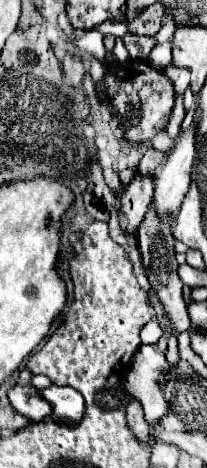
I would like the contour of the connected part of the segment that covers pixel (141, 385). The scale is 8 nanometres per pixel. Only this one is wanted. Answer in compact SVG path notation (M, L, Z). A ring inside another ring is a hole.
M140 346L126 372L128 394L142 402L150 426L150 438L154 438L152 426L156 424L156 420L160 420L160 416L166 410L164 394L158 384L164 382L170 374L172 372L166 364L166 356L154 346Z

